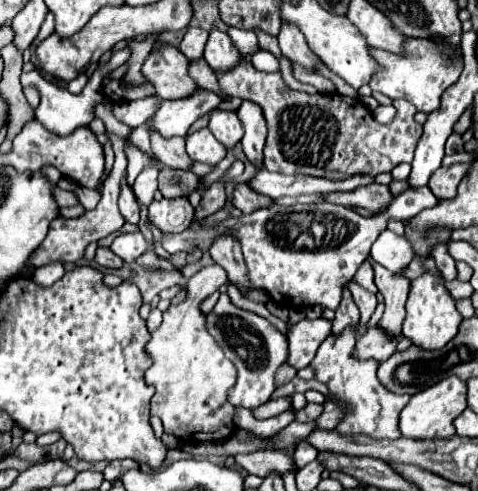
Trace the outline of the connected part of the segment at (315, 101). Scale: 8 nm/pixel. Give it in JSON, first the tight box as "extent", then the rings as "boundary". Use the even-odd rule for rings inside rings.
{"extent":[216,58,422,180],"boundary":[[[242,58],[242,64],[238,64],[238,68],[234,68],[234,72],[222,72],[222,76],[218,76],[218,72],[216,72],[216,78],[218,78],[218,84],[220,84],[220,88],[222,88],[224,94],[248,98],[248,100],[256,102],[256,104],[262,108],[264,118],[266,118],[266,122],[268,122],[268,140],[266,140],[266,148],[264,148],[264,168],[266,168],[268,172],[280,172],[280,174],[310,174],[310,176],[324,176],[324,178],[332,178],[332,180],[342,180],[342,178],[348,178],[348,176],[358,174],[358,172],[370,174],[370,176],[376,176],[376,174],[380,174],[380,172],[390,172],[390,170],[392,170],[394,166],[398,166],[400,162],[412,162],[412,158],[414,158],[414,148],[416,148],[416,142],[418,142],[418,138],[420,138],[420,134],[422,134],[422,126],[414,120],[416,108],[414,108],[410,102],[406,102],[406,100],[394,100],[394,106],[396,106],[398,114],[396,114],[396,118],[394,118],[390,124],[378,124],[378,122],[374,120],[372,112],[370,112],[364,104],[360,104],[358,98],[348,98],[348,96],[342,96],[342,94],[336,94],[336,92],[334,92],[334,94],[306,94],[306,92],[290,90],[290,88],[286,86],[286,82],[282,80],[282,74],[280,74],[280,72],[260,72],[260,70],[256,70],[256,68],[252,66],[252,62],[250,62],[248,58]]]}

